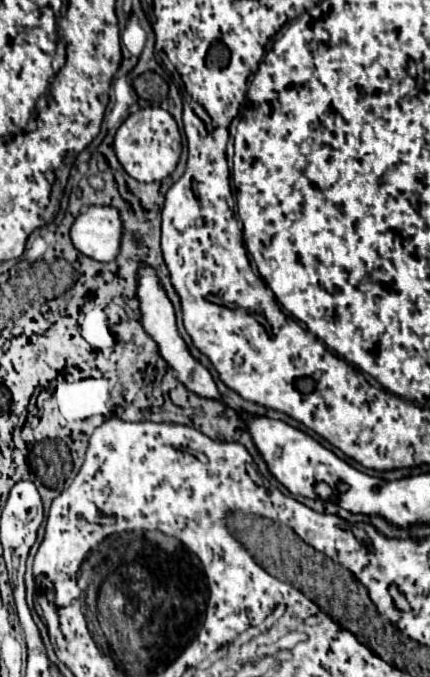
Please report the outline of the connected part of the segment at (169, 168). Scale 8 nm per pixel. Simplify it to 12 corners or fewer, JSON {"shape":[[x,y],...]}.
{"shape":[[161,107],[131,113],[115,155],[141,183],[169,177],[181,135]]}

